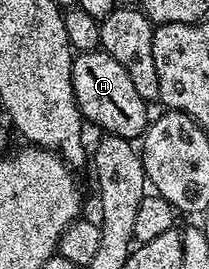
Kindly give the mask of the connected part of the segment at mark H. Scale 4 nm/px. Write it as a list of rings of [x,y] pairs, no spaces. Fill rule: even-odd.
[[[103,50],[79,53],[72,61],[72,85],[74,86],[74,98],[80,108],[80,115],[110,136],[121,136],[133,142],[139,141],[150,123],[148,116],[149,101],[138,94],[134,82],[130,82],[130,74],[126,69],[114,62],[110,54]]]

